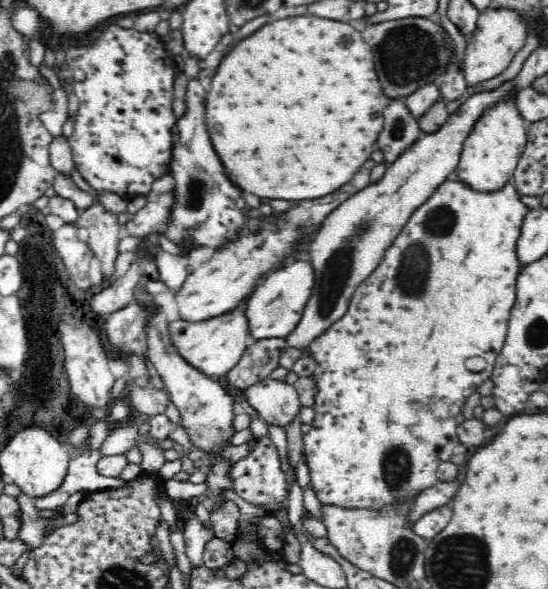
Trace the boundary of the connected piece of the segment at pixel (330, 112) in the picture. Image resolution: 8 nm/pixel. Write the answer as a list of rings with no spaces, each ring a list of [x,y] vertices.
[[[293,16],[293,18],[285,18],[285,20],[275,20],[269,26],[263,26],[253,36],[249,36],[233,46],[233,50],[221,60],[221,66],[210,84],[211,90],[207,92],[207,102],[205,102],[205,106],[207,106],[205,120],[209,126],[209,136],[213,140],[213,146],[219,154],[223,166],[229,170],[229,174],[235,176],[235,180],[239,182],[239,186],[243,190],[247,190],[255,196],[273,200],[296,202],[315,200],[315,198],[323,198],[323,196],[331,194],[337,188],[341,188],[343,184],[347,184],[359,172],[363,162],[369,160],[369,156],[373,152],[373,144],[377,142],[379,132],[383,130],[383,108],[389,104],[389,96],[383,92],[383,88],[377,80],[373,52],[367,46],[367,42],[363,40],[363,36],[345,22],[325,20],[325,18],[317,18],[317,16]]]

